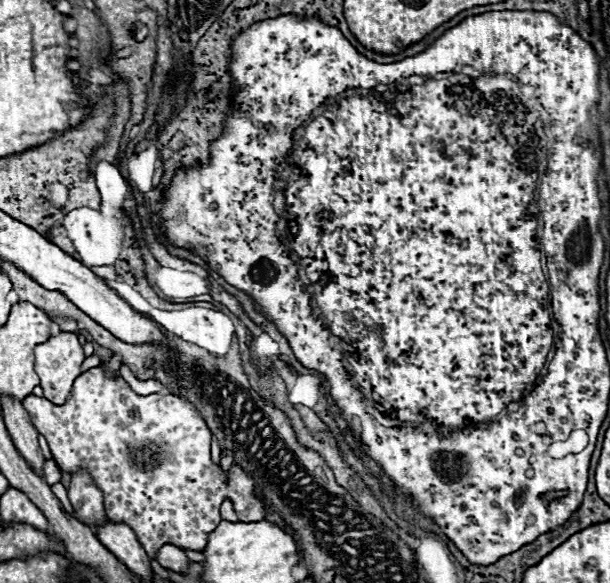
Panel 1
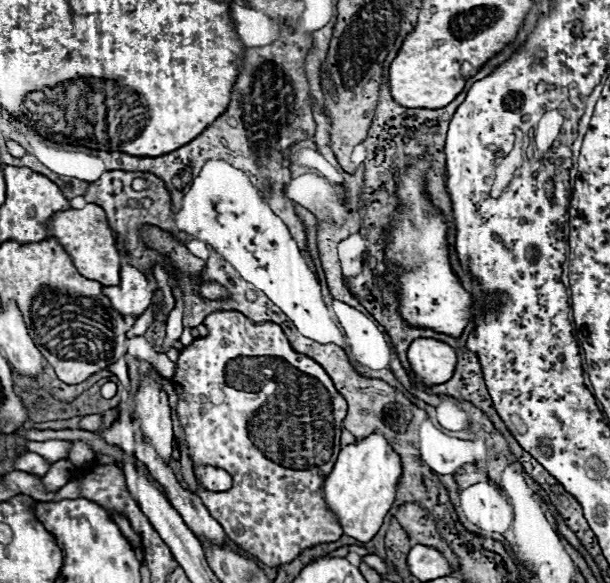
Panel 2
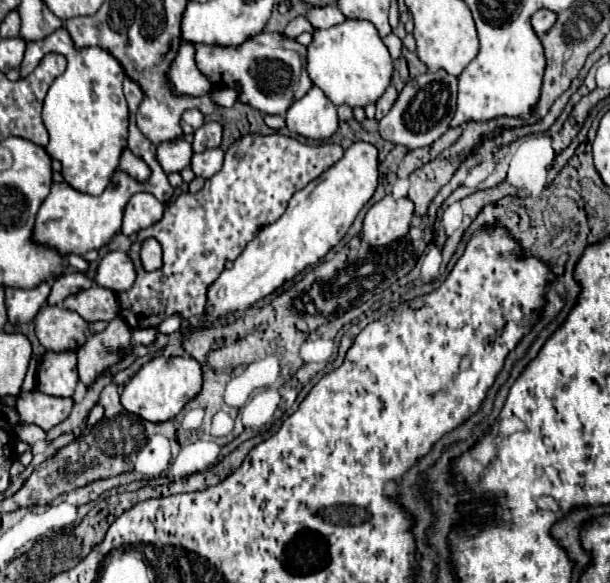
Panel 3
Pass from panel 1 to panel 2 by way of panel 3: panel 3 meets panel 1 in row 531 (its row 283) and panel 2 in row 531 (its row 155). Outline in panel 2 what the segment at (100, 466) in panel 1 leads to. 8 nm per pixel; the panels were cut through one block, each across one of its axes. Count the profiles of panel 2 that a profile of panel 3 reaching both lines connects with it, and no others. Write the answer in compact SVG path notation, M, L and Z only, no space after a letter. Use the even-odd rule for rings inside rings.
M236 310L214 312L206 316L204 324L210 334L206 338L196 338L186 346L176 362L176 412L184 426L192 462L226 470L232 476L232 488L228 492L198 488L198 496L234 544L256 556L266 566L284 566L304 548L336 542L342 536L342 526L334 510L324 502L322 488L326 476L334 468L336 452L340 450L342 420L348 406L324 368L312 358L298 354L278 324L254 324ZM262 382L274 382L276 390L264 396Z

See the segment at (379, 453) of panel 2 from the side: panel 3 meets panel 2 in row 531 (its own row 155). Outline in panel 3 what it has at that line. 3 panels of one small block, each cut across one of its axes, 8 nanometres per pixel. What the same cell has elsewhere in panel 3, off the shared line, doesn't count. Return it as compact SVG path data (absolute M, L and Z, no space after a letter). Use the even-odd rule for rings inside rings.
M354 142L344 156L322 172L316 180L298 190L286 212L268 228L262 228L256 240L234 262L232 270L224 270L208 292L206 318L216 320L226 312L242 312L256 300L280 288L286 280L316 264L326 252L336 246L348 232L350 224L372 198L378 186L378 148L370 142Z

